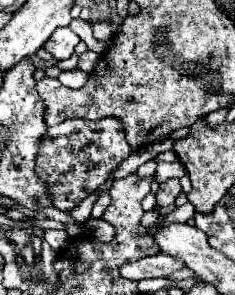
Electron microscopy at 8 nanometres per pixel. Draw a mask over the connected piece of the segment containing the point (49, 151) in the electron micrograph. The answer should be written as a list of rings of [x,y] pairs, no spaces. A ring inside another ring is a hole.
[[[104,117],[98,121],[68,119],[66,135],[44,135],[38,147],[34,171],[38,173],[38,179],[50,189],[52,205],[60,211],[72,211],[76,205],[80,205],[90,193],[104,185],[118,165],[130,155],[130,145],[122,133],[122,121],[116,117]]]

